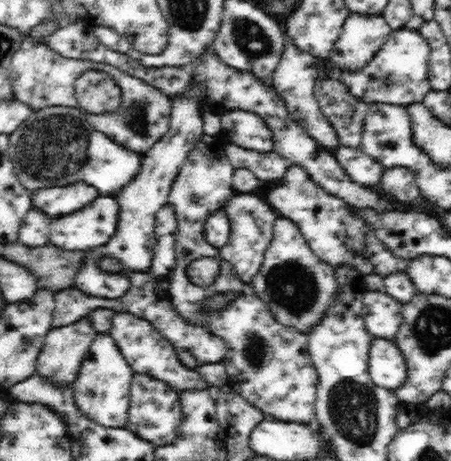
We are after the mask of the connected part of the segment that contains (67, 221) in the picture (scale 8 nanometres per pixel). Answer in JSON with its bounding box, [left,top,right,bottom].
[50,195,120,251]

